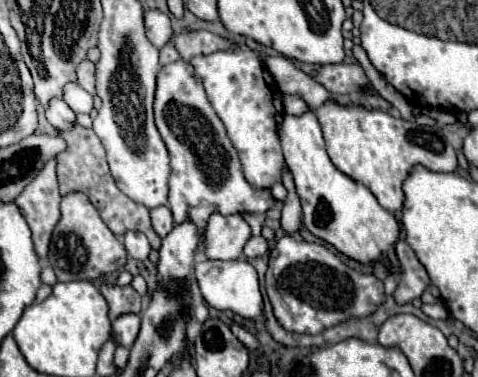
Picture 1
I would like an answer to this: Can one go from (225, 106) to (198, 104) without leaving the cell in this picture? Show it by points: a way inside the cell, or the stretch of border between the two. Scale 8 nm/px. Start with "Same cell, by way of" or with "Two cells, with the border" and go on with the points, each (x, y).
Two cells, with the border (190, 61), (194, 69), (194, 76), (202, 81), (208, 102), (216, 111), (218, 118), (224, 123), (228, 138), (232, 141), (240, 159)

